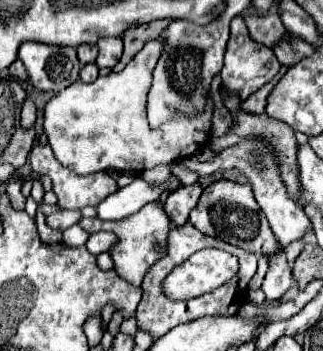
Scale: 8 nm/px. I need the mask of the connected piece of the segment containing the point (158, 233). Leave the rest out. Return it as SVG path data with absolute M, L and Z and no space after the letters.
M147 203L143 205L135 215L127 217L127 219L119 219L119 221L101 221L101 219L81 219L79 221L81 229L87 231L89 235L97 233L97 231L113 231L117 235L117 243L113 245L113 249L109 251L111 259L113 259L113 269L129 283L133 283L135 287L141 287L145 273L149 271L149 267L153 263L157 263L159 259L163 259L167 255L167 239L169 239L169 231L171 231L171 223L169 217L163 213L163 209L159 207L159 203Z

